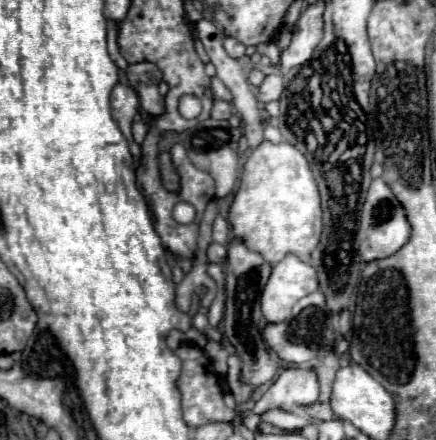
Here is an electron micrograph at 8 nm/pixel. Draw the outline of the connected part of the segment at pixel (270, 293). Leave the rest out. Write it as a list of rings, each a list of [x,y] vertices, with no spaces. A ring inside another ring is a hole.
[[[294,255],[284,257],[272,267],[272,275],[262,291],[262,315],[268,323],[280,323],[290,317],[294,303],[318,289],[312,265]]]

